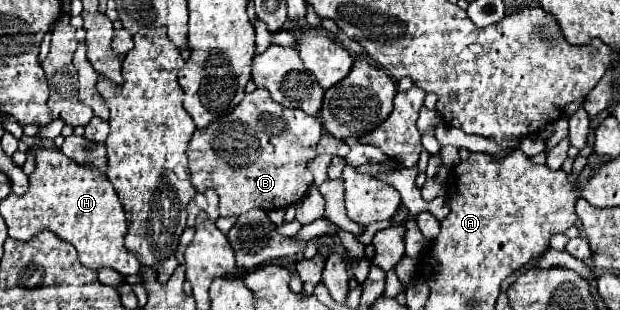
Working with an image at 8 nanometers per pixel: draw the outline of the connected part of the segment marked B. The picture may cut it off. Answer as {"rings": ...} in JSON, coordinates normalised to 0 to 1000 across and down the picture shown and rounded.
{"rings":[[[413,287],[410,300],[394,306],[394,319],[377,345],[374,365],[348,384],[332,416],[316,416],[306,468],[306,584],[326,616],[332,603],[345,610],[355,635],[355,700],[384,700],[410,668],[426,681],[465,668],[481,655],[503,597],[503,558],[494,545],[494,526],[510,506],[510,468],[519,442],[519,403],[513,377],[490,365],[487,352],[465,352],[439,326],[429,287]]]}

